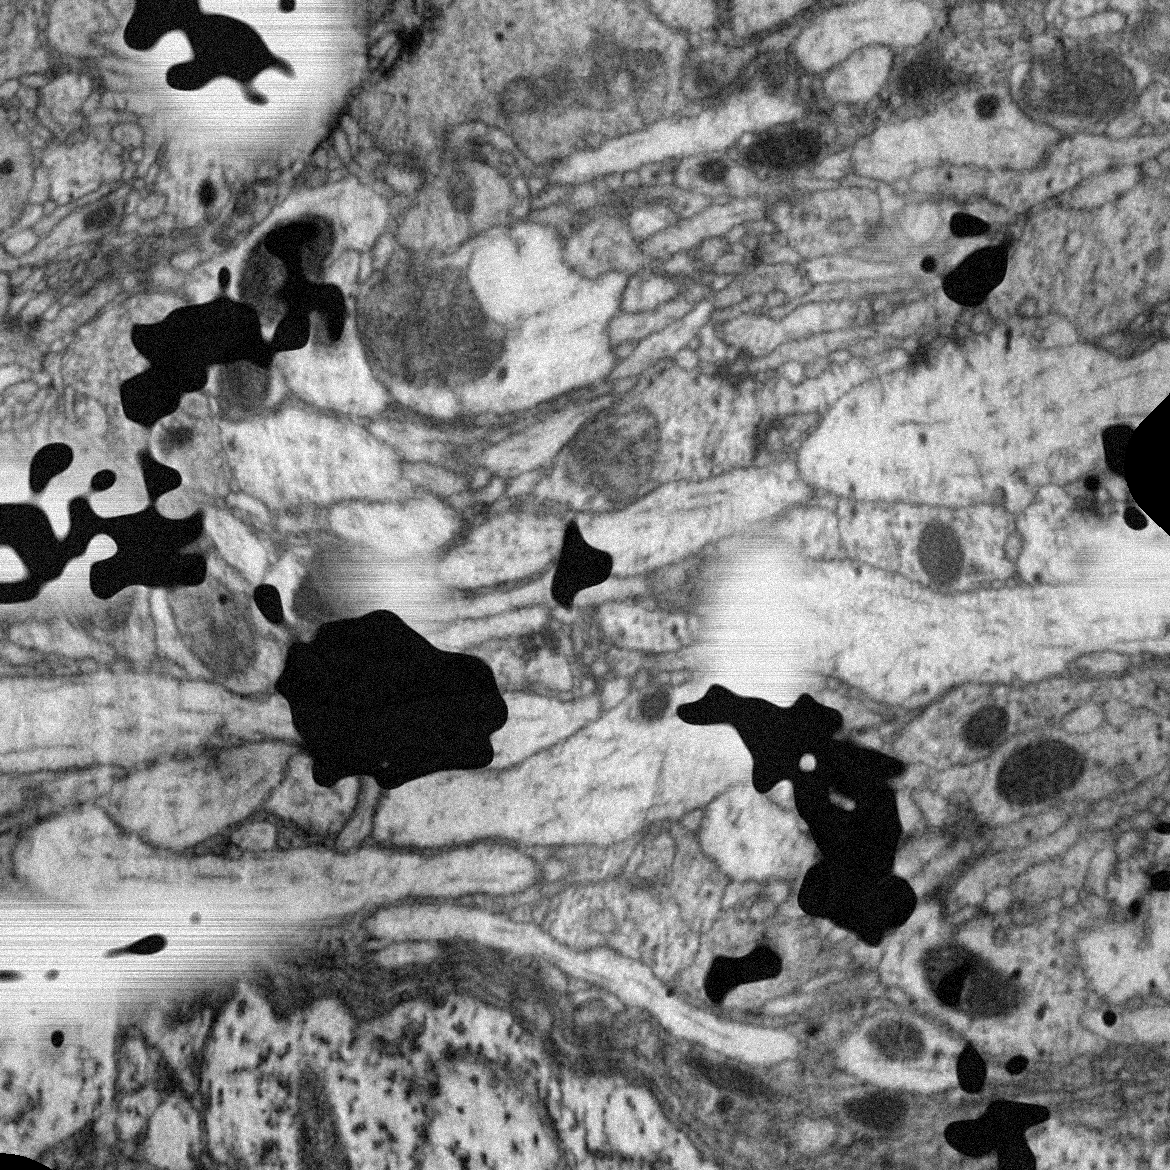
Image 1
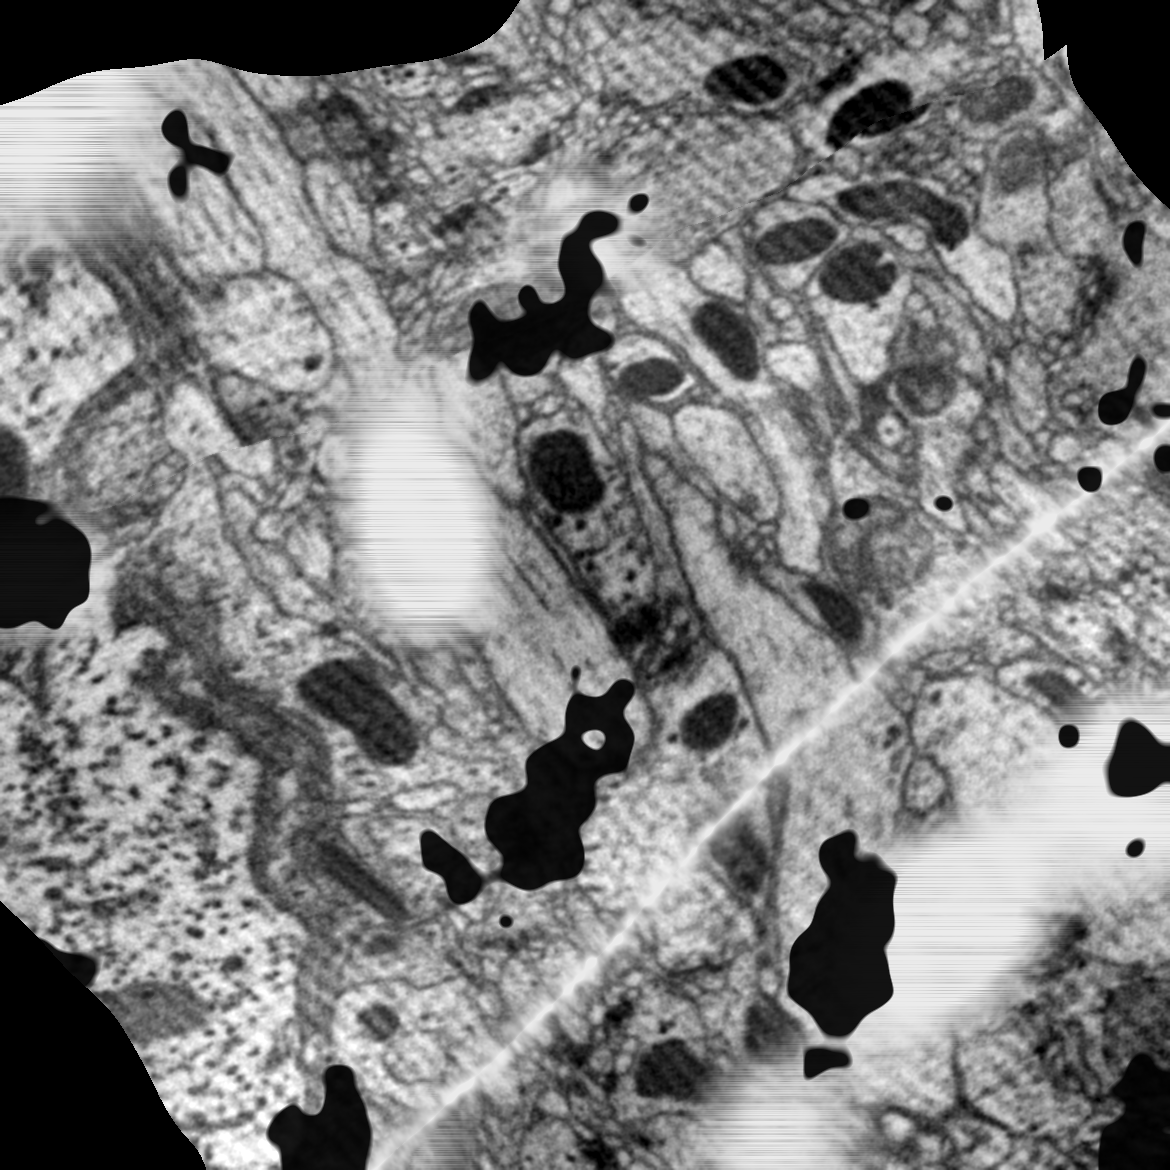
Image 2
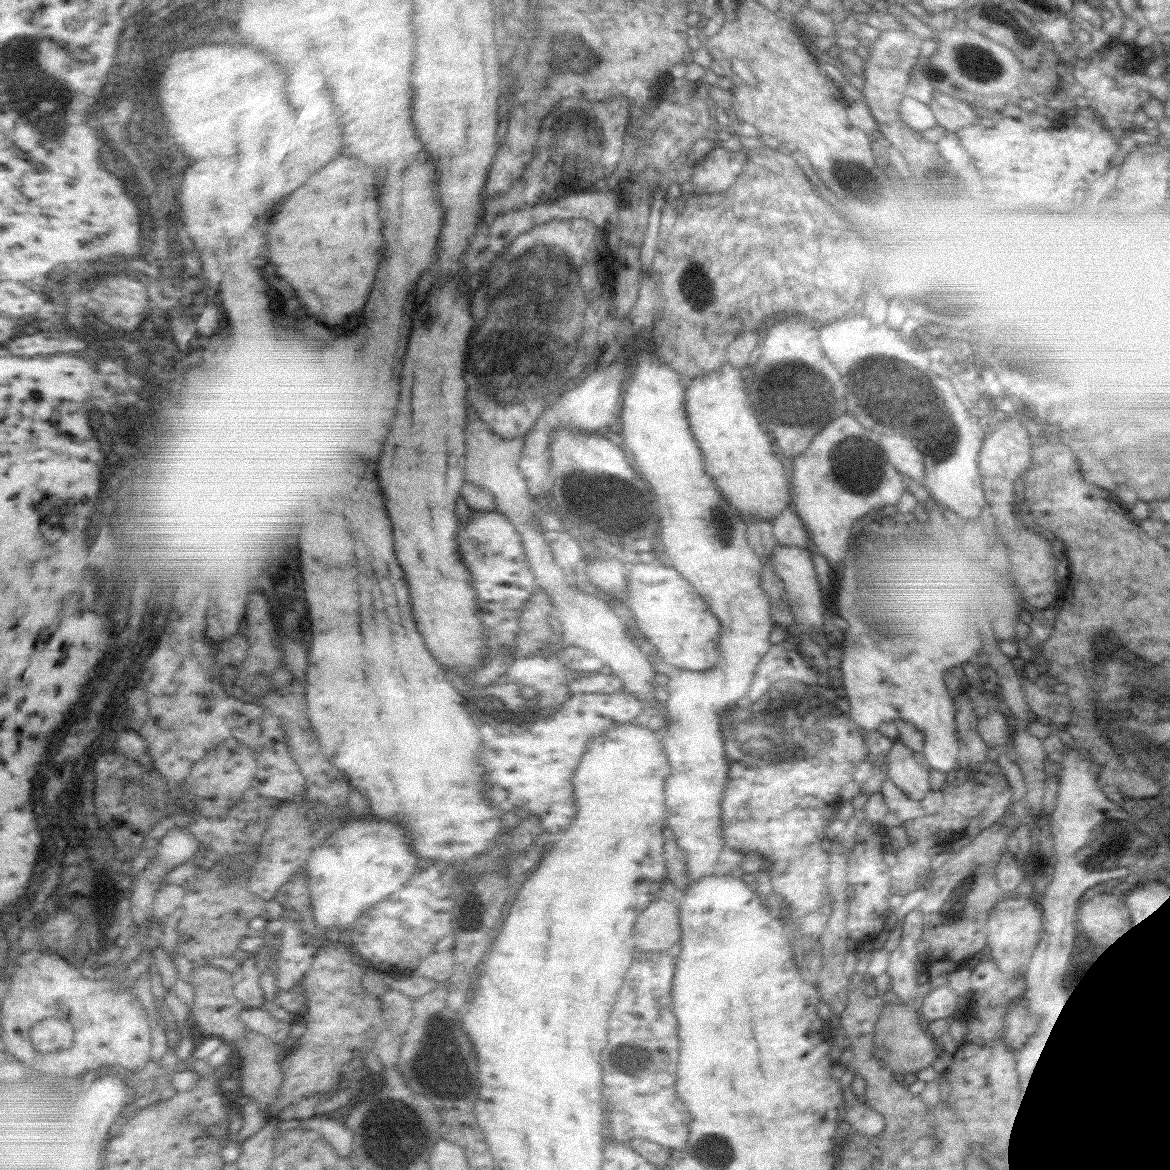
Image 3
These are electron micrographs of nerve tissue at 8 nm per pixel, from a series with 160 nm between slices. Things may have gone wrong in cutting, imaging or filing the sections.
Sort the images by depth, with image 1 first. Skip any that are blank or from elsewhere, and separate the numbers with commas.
1, 3, 2

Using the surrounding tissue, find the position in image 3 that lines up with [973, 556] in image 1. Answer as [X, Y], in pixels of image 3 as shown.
[626, 1086]

